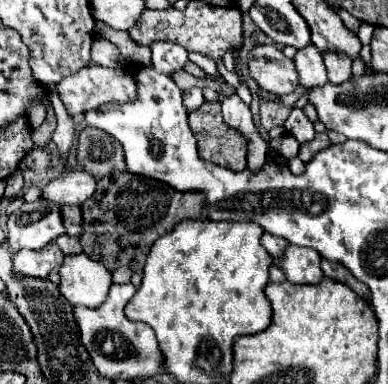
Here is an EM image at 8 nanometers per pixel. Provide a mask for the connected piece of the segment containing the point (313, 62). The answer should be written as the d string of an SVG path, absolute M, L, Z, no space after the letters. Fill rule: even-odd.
M309 44L301 50L297 50L293 60L295 60L295 68L299 72L301 86L313 88L313 86L327 84L327 68L325 68L323 54L319 52L319 48Z

